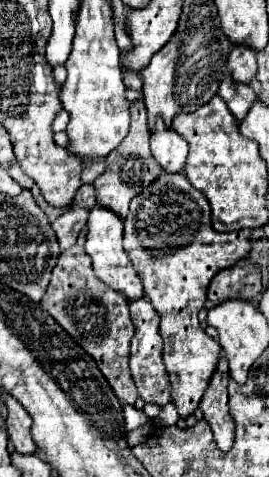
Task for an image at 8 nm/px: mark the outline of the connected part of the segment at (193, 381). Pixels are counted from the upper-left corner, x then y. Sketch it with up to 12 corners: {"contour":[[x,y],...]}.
{"contour":[[182,172],[132,198],[124,250],[162,318],[182,418],[222,352],[198,322],[248,238],[216,234]]}

